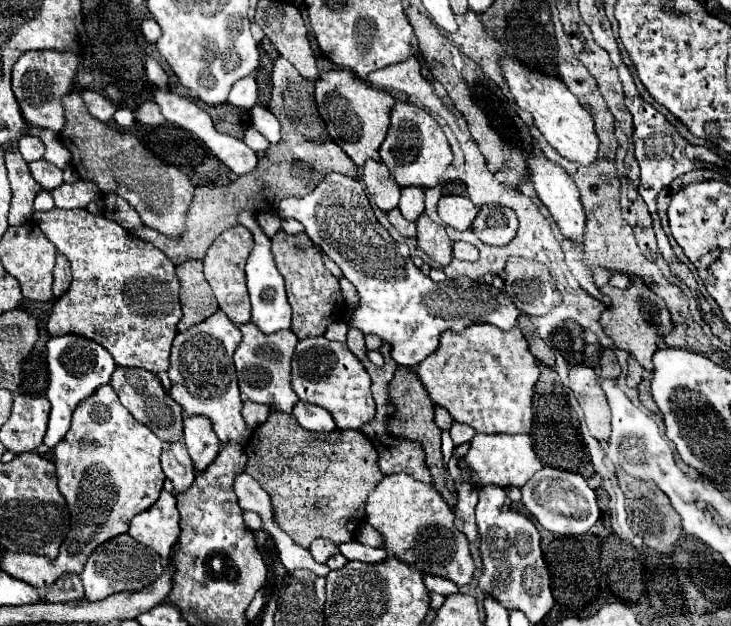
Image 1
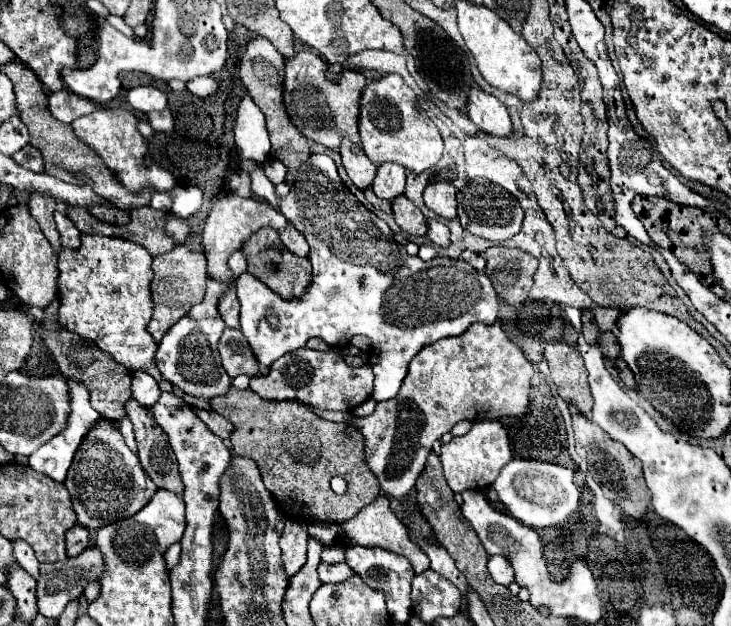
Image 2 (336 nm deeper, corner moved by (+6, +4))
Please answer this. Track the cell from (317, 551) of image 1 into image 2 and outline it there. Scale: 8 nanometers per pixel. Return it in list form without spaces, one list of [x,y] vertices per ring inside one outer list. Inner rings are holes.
[[[286,520],[284,532],[280,536],[282,562],[288,576],[294,576],[306,562],[306,544],[308,532],[300,520]]]

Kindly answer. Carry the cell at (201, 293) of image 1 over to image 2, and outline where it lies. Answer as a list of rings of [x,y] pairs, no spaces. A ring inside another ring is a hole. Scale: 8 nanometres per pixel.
[[[174,246],[170,252],[152,258],[152,270],[154,270],[154,280],[150,284],[150,292],[152,292],[154,314],[148,324],[148,332],[156,342],[160,342],[172,324],[176,324],[182,316],[186,316],[194,304],[202,302],[208,278],[206,256],[202,252],[188,250],[186,246]]]

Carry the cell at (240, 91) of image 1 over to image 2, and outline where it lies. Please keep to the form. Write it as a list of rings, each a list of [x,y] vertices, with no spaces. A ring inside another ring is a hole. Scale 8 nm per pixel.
[[[200,76],[200,78],[192,78],[186,82],[186,88],[196,94],[196,96],[208,96],[212,92],[218,90],[218,82],[214,78],[208,78],[208,76]]]

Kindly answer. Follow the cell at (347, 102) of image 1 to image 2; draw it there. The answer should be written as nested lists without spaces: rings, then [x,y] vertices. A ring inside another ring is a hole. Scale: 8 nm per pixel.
[[[302,50],[284,62],[284,92],[282,102],[292,124],[308,138],[326,148],[338,150],[342,138],[360,144],[358,136],[358,106],[366,78],[360,72],[332,66],[314,52]]]

